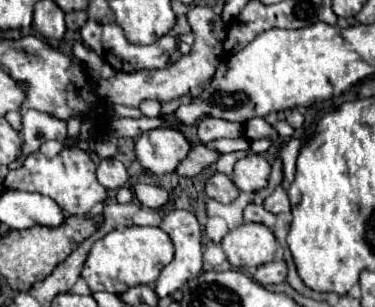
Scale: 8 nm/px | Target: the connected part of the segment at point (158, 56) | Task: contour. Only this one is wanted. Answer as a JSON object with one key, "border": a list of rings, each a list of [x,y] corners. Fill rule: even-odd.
{"border":[[[87,21],[81,27],[81,41],[87,49],[95,51],[99,57],[103,57],[115,71],[141,71],[141,69],[161,69],[169,63],[171,53],[177,49],[177,39],[173,35],[163,35],[151,45],[133,45],[125,39],[123,29],[117,23],[101,25],[97,21]]]}

